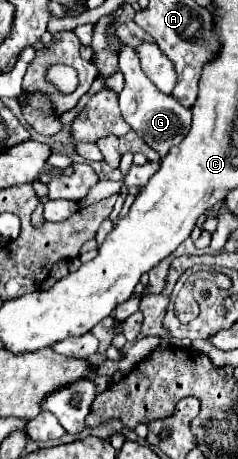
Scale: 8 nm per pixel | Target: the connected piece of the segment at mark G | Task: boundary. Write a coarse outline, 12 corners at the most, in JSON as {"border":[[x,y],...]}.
{"border":[[120,50],[124,122],[160,158],[190,130],[190,108],[162,94]]}

